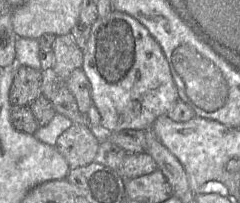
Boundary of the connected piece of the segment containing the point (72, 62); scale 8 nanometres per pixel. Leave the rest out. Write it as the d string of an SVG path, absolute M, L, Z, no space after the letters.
M70 34L56 37L52 51L54 65L52 70L62 81L66 81L75 69L83 64L83 50L77 46Z

